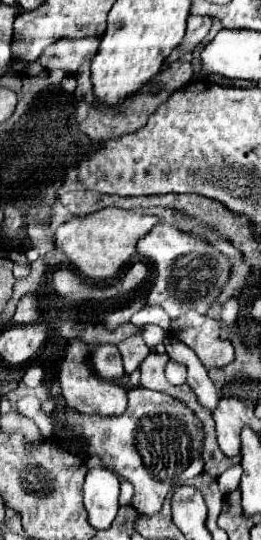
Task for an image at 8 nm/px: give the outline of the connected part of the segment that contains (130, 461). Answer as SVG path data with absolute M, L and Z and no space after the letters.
M143 386L129 390L129 406L121 416L111 416L111 418L87 416L87 414L79 414L73 408L67 408L65 418L67 418L69 430L73 430L77 436L89 440L89 444L87 444L89 454L99 456L103 466L107 466L109 470L113 470L115 474L119 474L121 478L125 478L133 484L135 494L133 494L131 504L139 514L147 514L147 516L157 514L159 508L163 506L167 492L177 482L183 484L185 480L203 472L203 458L201 458L203 426L199 424L199 420L191 408L187 408L183 402L179 402L179 400L175 400L163 392L149 390Z

